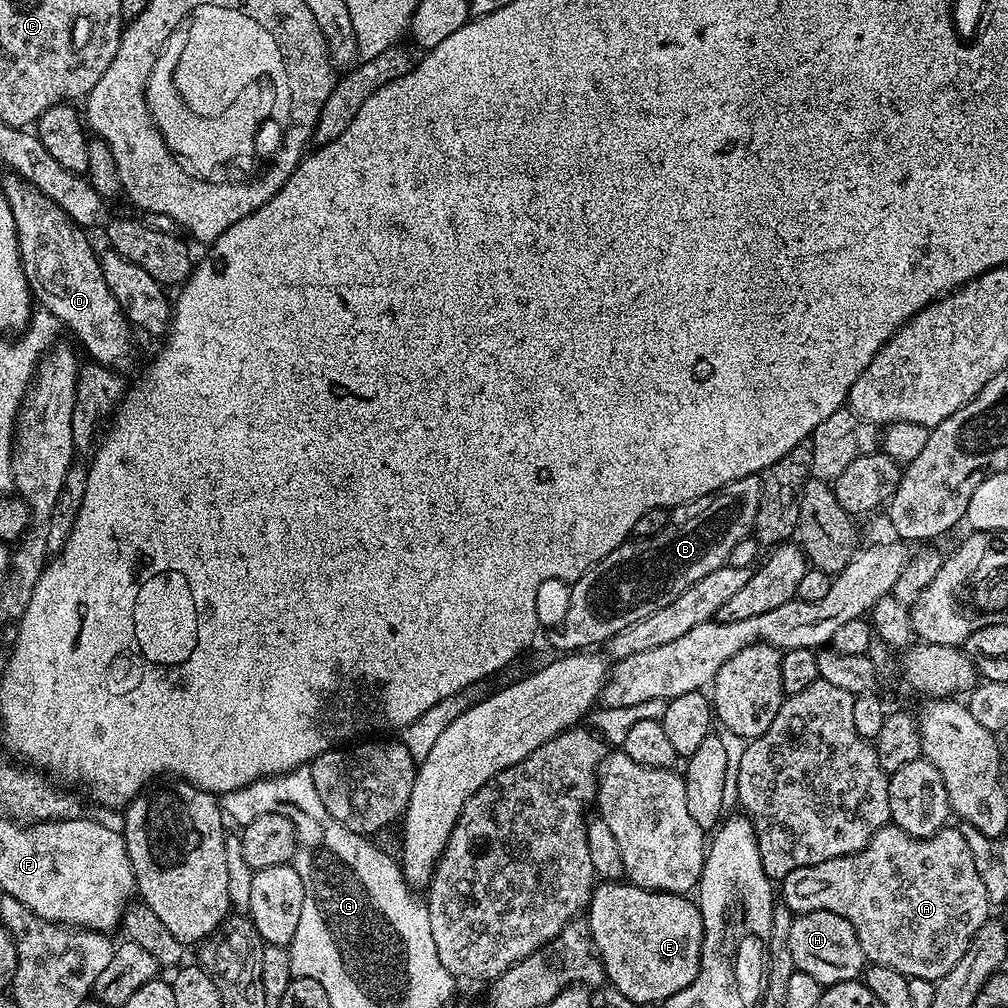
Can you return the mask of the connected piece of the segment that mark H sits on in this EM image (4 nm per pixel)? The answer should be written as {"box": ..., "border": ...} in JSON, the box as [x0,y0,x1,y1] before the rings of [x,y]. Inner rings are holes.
{"box":[790,910,866,986],"border":[[[814,910],[793,915],[790,926],[790,958],[794,958],[797,972],[810,974],[810,978],[814,978],[814,982],[822,986],[841,984],[847,980],[860,980],[866,967],[866,957],[858,942],[858,934],[854,934],[854,926],[850,926],[846,918],[830,910]]]}

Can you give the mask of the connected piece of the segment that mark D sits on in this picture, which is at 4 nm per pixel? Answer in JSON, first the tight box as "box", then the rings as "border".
{"box":[2,174,134,366],"border":[[[8,174],[2,194],[12,207],[20,261],[35,303],[69,328],[95,363],[118,366],[132,352],[134,332],[102,278],[100,256],[88,241],[89,233],[19,175]]]}

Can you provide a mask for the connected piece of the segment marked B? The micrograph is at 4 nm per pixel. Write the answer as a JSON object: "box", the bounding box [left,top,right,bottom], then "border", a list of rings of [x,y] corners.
{"box":[552,475,760,654],"border":[[[759,475],[738,478],[718,492],[712,492],[694,502],[679,504],[678,507],[669,511],[668,524],[661,532],[647,538],[629,539],[627,542],[619,544],[610,554],[606,554],[606,558],[602,558],[596,564],[591,564],[577,580],[571,581],[572,593],[568,596],[568,609],[564,612],[564,625],[560,628],[560,636],[556,636],[552,640],[553,646],[560,648],[556,650],[564,654],[571,654],[581,650],[595,649],[597,647],[595,644],[603,645],[614,634],[618,634],[618,630],[626,630],[626,626],[634,626],[634,622],[638,622],[638,618],[646,618],[646,614],[654,614],[654,610],[662,610],[662,606],[670,606],[670,602],[674,602],[674,598],[678,598],[678,594],[682,594],[682,590],[694,586],[694,582],[698,582],[698,578],[706,578],[706,574],[710,574],[710,570],[718,570],[723,564],[728,563],[730,550],[734,550],[734,546],[738,546],[738,542],[742,542],[742,538],[753,535],[758,518],[758,506],[760,505],[760,481]]]}

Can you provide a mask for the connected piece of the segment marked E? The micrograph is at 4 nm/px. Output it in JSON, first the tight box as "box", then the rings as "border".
{"box":[586,882,704,1006],"border":[[[600,882],[593,887],[592,898],[586,905],[586,923],[588,933],[592,935],[592,946],[602,962],[607,983],[626,994],[630,1002],[638,1002],[641,1006],[659,1005],[678,994],[678,990],[686,990],[700,973],[704,941],[702,914],[699,903],[688,899],[692,898],[675,892],[654,892],[631,882]]]}

